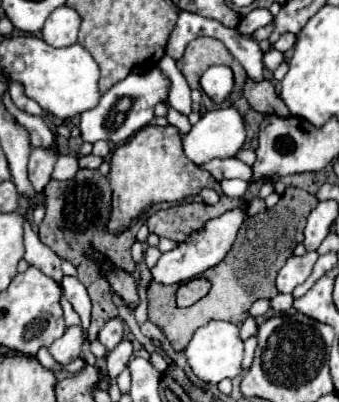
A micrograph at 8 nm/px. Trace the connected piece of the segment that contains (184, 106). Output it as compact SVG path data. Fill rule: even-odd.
M165 55L159 61L159 69L163 69L163 73L167 73L167 77L171 79L171 93L169 93L167 103L173 109L177 109L179 113L189 115L191 113L191 89L189 89L185 77L181 75L181 71L177 69L175 61L171 61L171 57Z

